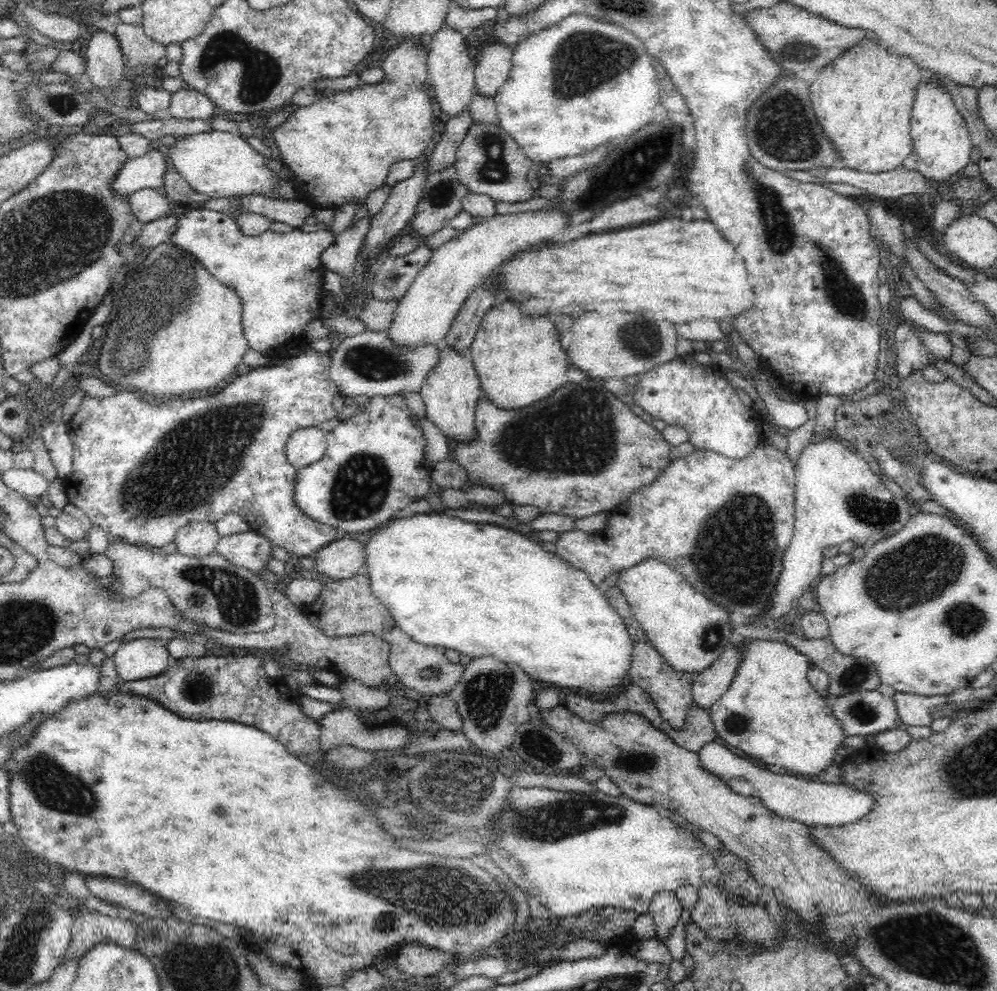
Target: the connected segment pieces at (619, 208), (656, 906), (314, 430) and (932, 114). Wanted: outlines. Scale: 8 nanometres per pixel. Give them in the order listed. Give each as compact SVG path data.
M632 197L628 200L616 201L612 206L605 208L589 224L588 234L611 233L654 223L661 219L661 213L657 207L652 207L641 197Z
M658 893L653 896L649 913L655 928L655 938L660 944L666 945L671 930L678 924L682 907L678 903L676 893Z
M318 427L303 428L288 437L284 455L292 467L299 469L320 460L326 448L326 431Z
M922 82L915 91L911 110L911 139L917 157L917 171L942 187L952 176L962 175L974 151L963 116L952 97L939 84Z

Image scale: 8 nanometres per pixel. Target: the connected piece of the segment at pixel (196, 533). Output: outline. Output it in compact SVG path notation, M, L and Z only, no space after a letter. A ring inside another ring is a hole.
M188 524L177 531L173 543L183 556L204 558L215 552L218 540L215 524Z

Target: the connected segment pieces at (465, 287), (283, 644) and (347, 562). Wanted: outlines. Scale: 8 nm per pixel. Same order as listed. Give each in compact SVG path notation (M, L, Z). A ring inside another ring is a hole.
M533 211L505 216L496 214L481 224L459 232L456 238L433 251L426 266L418 272L405 296L399 300L388 328L390 341L402 349L443 344L462 305L480 286L482 278L488 277L514 252L526 250L530 244L546 238L554 237L561 242L566 240L566 236L566 215L558 211Z
M274 586L269 590L269 597L273 602L275 612L274 629L269 632L258 632L258 634L228 634L218 629L204 628L199 632L196 640L203 643L212 642L214 644L262 649L270 651L271 649L284 652L292 662L296 664L308 664L308 666L323 668L340 675L345 675L360 681L366 686L378 686L378 684L396 684L397 676L388 666L388 655L390 654L390 645L385 640L376 637L373 633L367 633L360 636L344 636L338 638L329 638L305 617L302 609L294 606L288 597L284 597L280 586Z
M348 536L345 539L327 544L325 548L323 547L313 554L312 558L316 558L316 567L318 567L318 571L320 571L324 577L336 581L354 577L359 572L364 571L366 553L363 548L363 543L358 541L356 537L350 540Z

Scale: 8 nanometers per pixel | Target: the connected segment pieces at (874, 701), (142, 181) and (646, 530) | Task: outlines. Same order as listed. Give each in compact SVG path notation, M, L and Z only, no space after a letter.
M878 691L853 692L832 701L834 716L843 726L845 736L877 735L897 727L898 715L893 697L882 696Z
M152 150L139 158L127 159L126 163L112 176L108 187L112 195L129 197L145 188L160 190L167 158L158 150Z
M760 442L760 445L756 445L745 459L732 459L732 457L722 456L720 453L711 450L694 450L685 457L675 458L654 482L637 489L628 502L620 504L610 511L604 530L592 534L575 529L574 531L558 534L554 553L560 556L562 560L583 570L592 581L592 584L596 586L600 586L604 578L610 576L610 574L635 566L642 560L655 559L680 572L698 592L708 596L712 602L732 612L737 619L750 618L750 616L760 614L762 610L766 610L766 606L770 604L770 598L774 594L774 584L776 584L778 574L782 570L784 551L788 548L793 536L795 502L795 465L788 459L788 455L777 450L776 447L764 447Z

